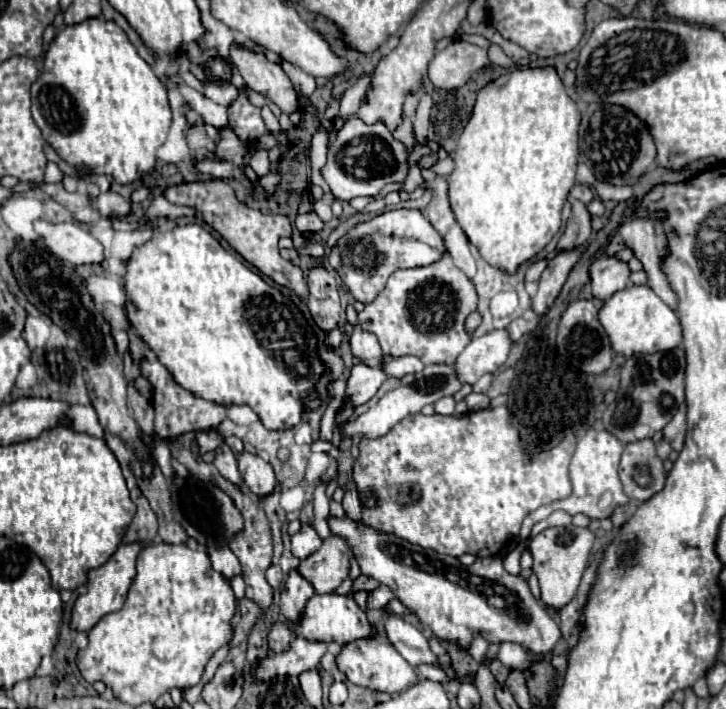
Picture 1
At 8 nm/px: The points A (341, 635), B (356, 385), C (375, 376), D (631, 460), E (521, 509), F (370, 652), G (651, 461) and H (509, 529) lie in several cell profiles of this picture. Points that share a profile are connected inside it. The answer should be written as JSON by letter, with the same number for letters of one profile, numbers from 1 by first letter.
{"A":1,"B":2,"C":2,"D":3,"E":4,"F":5,"G":3,"H":4}

